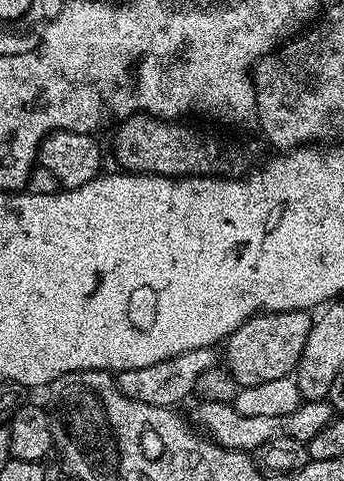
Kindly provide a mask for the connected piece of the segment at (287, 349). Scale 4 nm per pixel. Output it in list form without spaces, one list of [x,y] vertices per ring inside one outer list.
[[[304,309],[258,313],[244,321],[224,342],[224,368],[241,387],[255,387],[255,383],[268,383],[290,376],[303,355],[303,347],[307,347],[307,335],[311,335],[313,323],[314,318]]]

